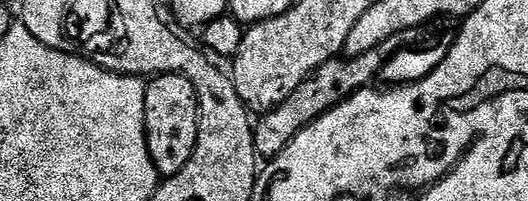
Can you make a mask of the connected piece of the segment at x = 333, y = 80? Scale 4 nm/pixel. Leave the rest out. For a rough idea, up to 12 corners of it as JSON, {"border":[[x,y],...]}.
{"border":[[394,33],[358,57],[318,65],[259,116],[257,156],[276,155],[339,103],[369,90],[390,57],[423,44]]}

